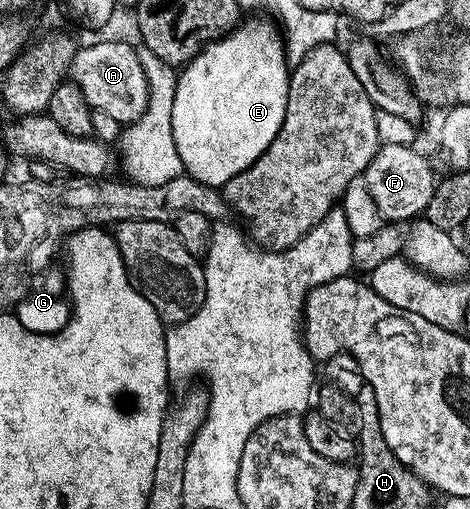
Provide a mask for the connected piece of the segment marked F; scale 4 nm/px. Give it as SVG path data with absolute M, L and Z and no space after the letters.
M381 143L380 149L364 172L368 194L385 221L408 222L419 217L430 202L430 194L434 194L438 176L432 173L431 162L415 150L412 146Z

